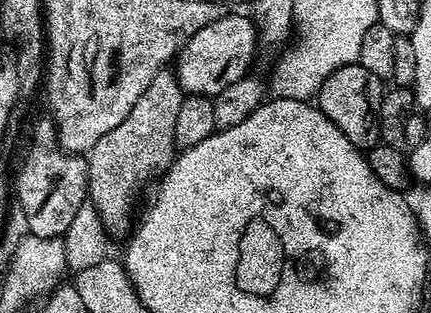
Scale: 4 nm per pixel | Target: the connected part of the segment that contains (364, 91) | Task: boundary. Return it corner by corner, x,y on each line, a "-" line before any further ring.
358,62
347,64
334,70
334,74
330,74
326,82
322,82
318,93
318,107
322,114
326,114
326,118
330,118
330,122
334,122
334,126
338,126
338,130
342,130
346,138
350,138
355,148
367,150
381,143
380,103
385,91
385,85
377,76
370,74
370,70
366,70

